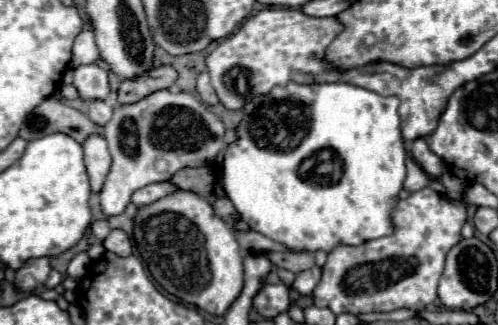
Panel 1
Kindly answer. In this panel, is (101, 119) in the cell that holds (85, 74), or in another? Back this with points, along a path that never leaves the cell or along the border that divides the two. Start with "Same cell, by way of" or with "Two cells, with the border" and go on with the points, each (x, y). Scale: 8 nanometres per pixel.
Two cells, with the border (85, 104), (87, 102), (96, 102), (97, 100), (110, 101)

